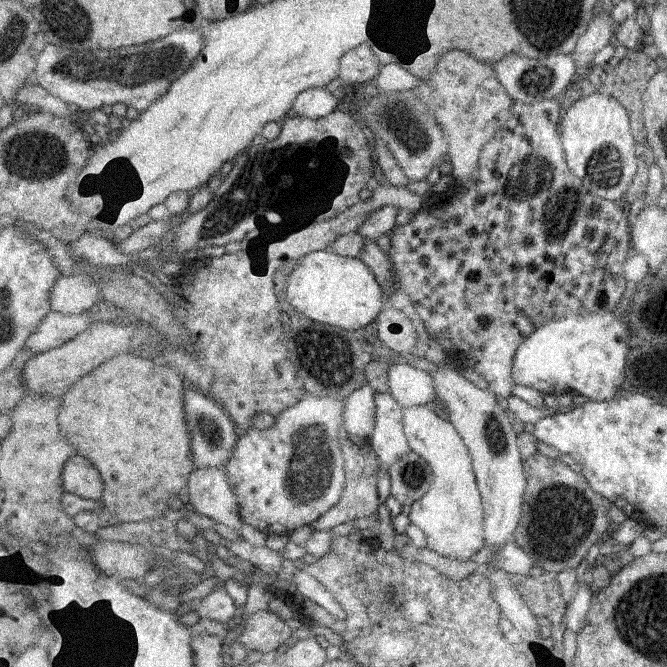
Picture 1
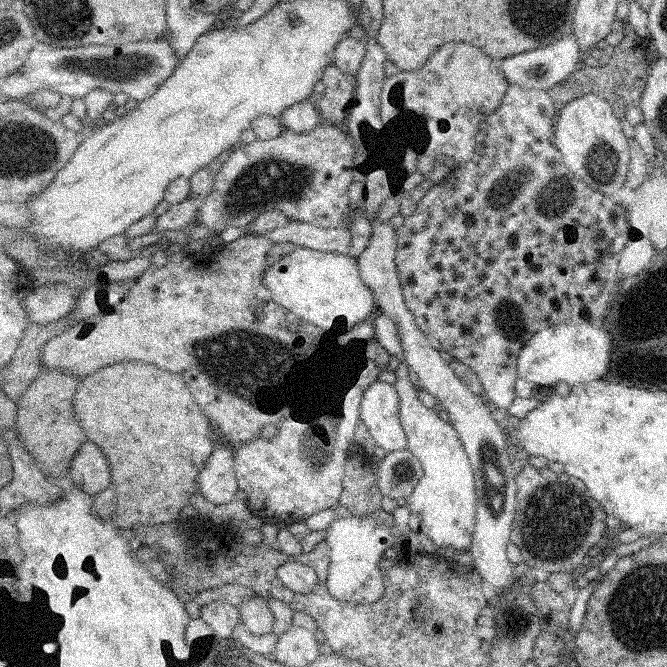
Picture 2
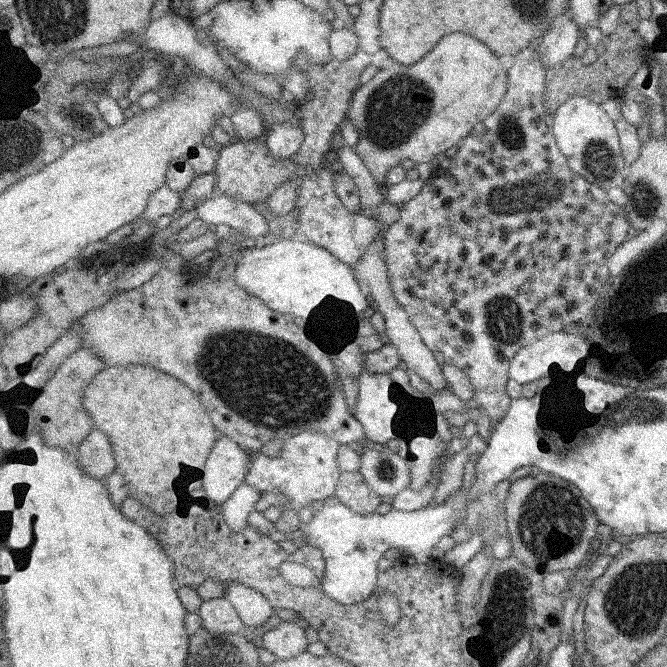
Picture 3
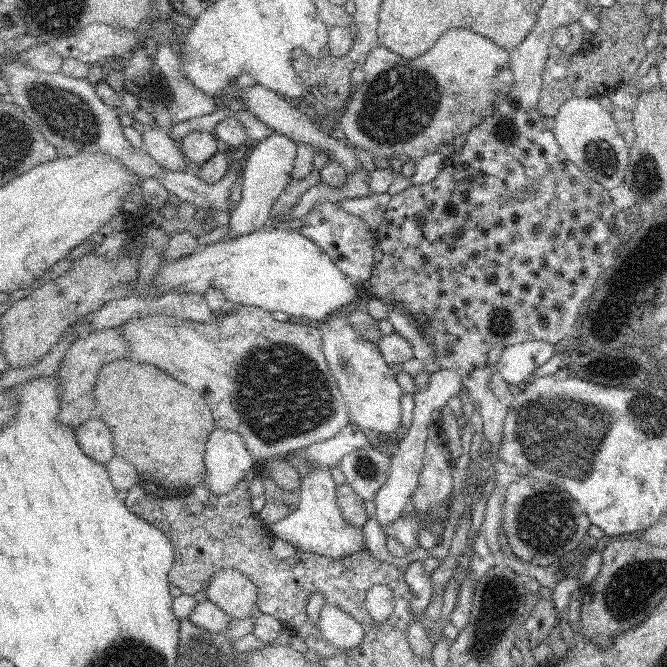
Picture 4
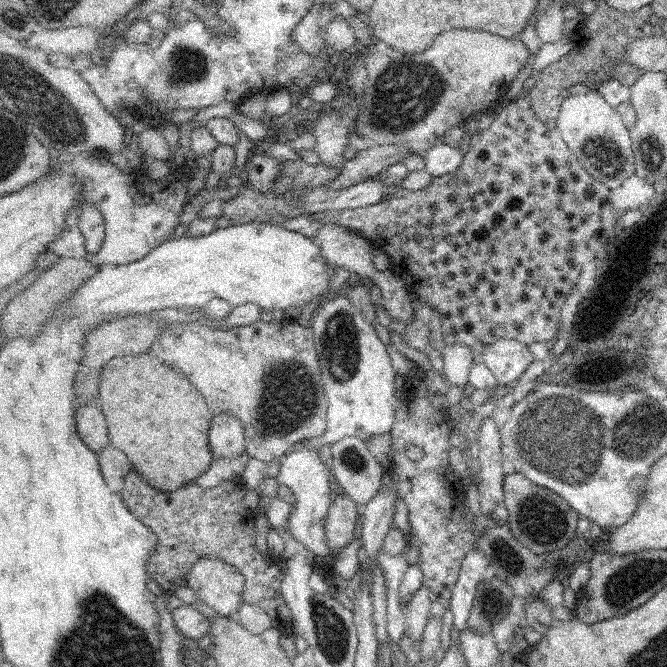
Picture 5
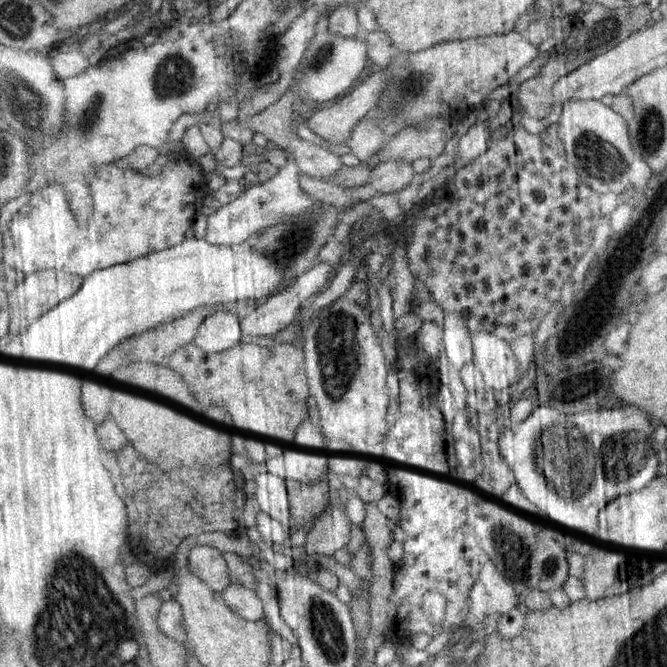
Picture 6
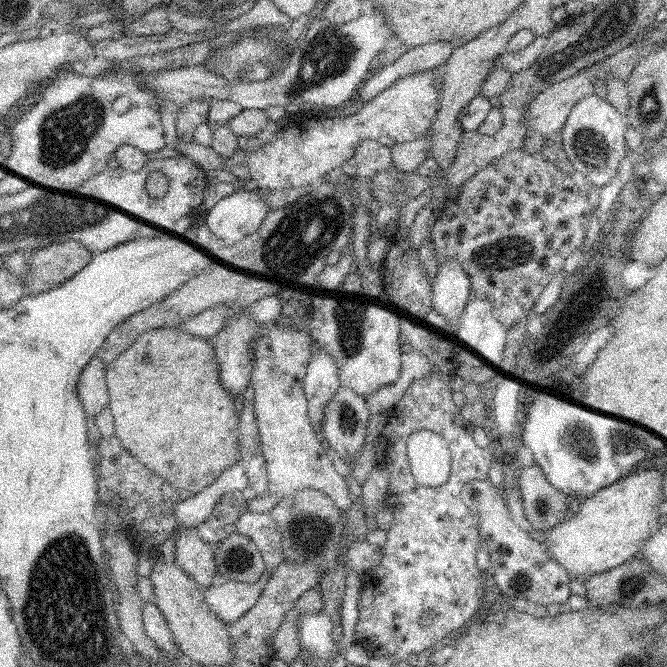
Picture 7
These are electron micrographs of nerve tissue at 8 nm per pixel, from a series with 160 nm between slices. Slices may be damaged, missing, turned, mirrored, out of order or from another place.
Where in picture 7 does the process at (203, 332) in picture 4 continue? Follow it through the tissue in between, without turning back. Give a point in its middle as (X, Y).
(295, 458)

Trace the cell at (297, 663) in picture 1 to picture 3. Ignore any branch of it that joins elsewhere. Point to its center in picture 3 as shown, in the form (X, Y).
(287, 641)

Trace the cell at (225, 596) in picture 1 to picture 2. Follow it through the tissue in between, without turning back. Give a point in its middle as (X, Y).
(224, 618)

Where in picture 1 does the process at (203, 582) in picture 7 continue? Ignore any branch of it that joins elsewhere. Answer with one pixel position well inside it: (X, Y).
(264, 632)

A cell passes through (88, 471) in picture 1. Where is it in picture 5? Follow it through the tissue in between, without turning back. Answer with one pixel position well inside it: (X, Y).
(92, 425)

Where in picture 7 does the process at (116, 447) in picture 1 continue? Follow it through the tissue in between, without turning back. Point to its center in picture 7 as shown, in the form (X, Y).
(171, 413)

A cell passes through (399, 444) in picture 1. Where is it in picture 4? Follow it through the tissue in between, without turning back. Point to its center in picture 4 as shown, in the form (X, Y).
(375, 401)

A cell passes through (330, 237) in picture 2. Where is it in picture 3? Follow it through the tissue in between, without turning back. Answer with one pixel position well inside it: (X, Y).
(218, 209)

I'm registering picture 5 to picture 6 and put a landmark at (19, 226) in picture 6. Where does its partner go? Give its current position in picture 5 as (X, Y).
(23, 215)

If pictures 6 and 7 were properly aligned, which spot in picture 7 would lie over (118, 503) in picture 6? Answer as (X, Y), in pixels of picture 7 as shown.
(117, 508)

